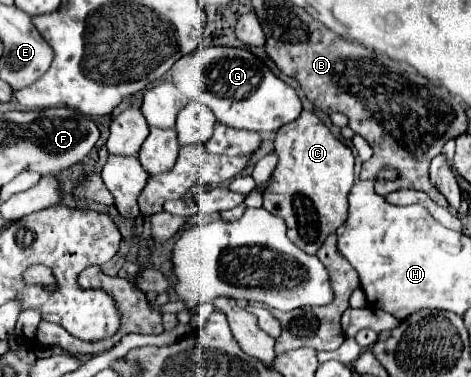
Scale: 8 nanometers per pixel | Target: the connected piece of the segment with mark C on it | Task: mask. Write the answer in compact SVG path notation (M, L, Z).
M302 111L296 121L288 123L288 125L282 125L282 127L278 129L276 139L274 139L274 153L278 155L278 165L276 165L276 169L274 169L274 173L272 173L270 185L268 185L266 191L264 191L264 209L270 211L272 215L278 215L278 217L284 219L284 223L286 223L286 227L288 227L288 239L290 239L294 245L298 245L298 249L306 251L308 255L316 255L318 247L324 243L324 239L328 237L328 233L336 231L336 229L346 221L346 217L348 217L348 193L350 193L350 189L352 189L352 185L354 185L354 153L352 153L352 149L350 149L348 145L344 145L340 139L336 139L336 137L330 133L330 129L328 129L312 111Z

